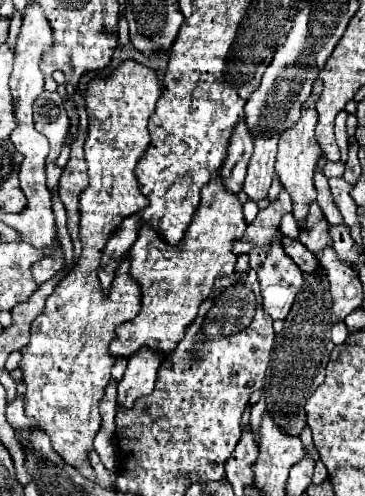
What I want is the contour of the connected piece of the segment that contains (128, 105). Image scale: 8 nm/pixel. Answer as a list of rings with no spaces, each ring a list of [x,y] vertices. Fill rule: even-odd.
[[[126,59],[116,67],[108,77],[94,77],[88,81],[84,91],[86,111],[90,119],[90,131],[84,143],[84,157],[88,163],[90,185],[80,195],[80,239],[82,239],[82,255],[76,261],[74,269],[56,285],[54,293],[46,299],[46,307],[38,319],[34,319],[30,327],[30,343],[22,349],[22,377],[26,381],[26,403],[24,413],[32,415],[38,421],[38,427],[44,429],[54,445],[54,451],[62,455],[66,463],[78,469],[86,479],[96,479],[94,471],[88,463],[88,451],[92,449],[94,435],[100,431],[102,419],[98,413],[98,401],[104,395],[104,387],[110,381],[110,369],[114,365],[114,355],[110,355],[110,343],[114,341],[116,327],[124,321],[132,321],[142,309],[142,291],[138,281],[130,275],[130,255],[126,255],[118,267],[118,273],[110,285],[110,291],[102,291],[98,281],[98,267],[102,261],[104,247],[108,239],[114,235],[122,221],[138,211],[142,211],[148,199],[138,189],[138,179],[134,175],[142,155],[146,155],[146,147],[150,145],[148,135],[148,117],[154,113],[154,107],[160,99],[162,83],[158,79],[158,71],[136,63],[134,59]]]

